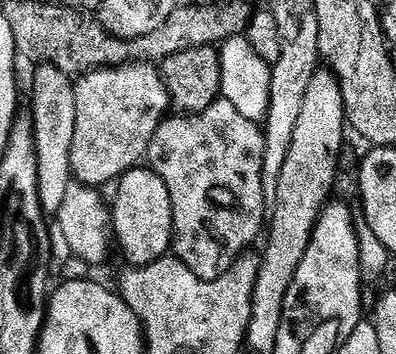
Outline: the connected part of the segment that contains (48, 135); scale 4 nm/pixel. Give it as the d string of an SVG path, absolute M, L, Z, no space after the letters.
M45 63L34 68L33 74L35 80L33 81L33 93L29 96L29 106L31 112L35 117L35 144L37 145L37 171L39 173L39 196L41 197L41 203L43 210L48 216L55 217L61 205L64 204L65 193L68 192L69 185L73 181L71 173L71 154L73 153L73 133L77 130L77 97L75 96L75 83L72 76L66 75L64 71L54 66L52 63Z

